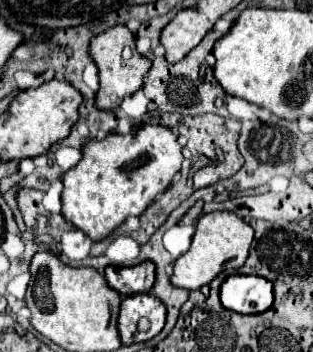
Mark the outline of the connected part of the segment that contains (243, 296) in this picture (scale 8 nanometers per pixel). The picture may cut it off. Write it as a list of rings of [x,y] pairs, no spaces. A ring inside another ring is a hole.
[[[228,276],[220,288],[222,306],[238,314],[262,314],[272,308],[272,284],[260,276]]]

